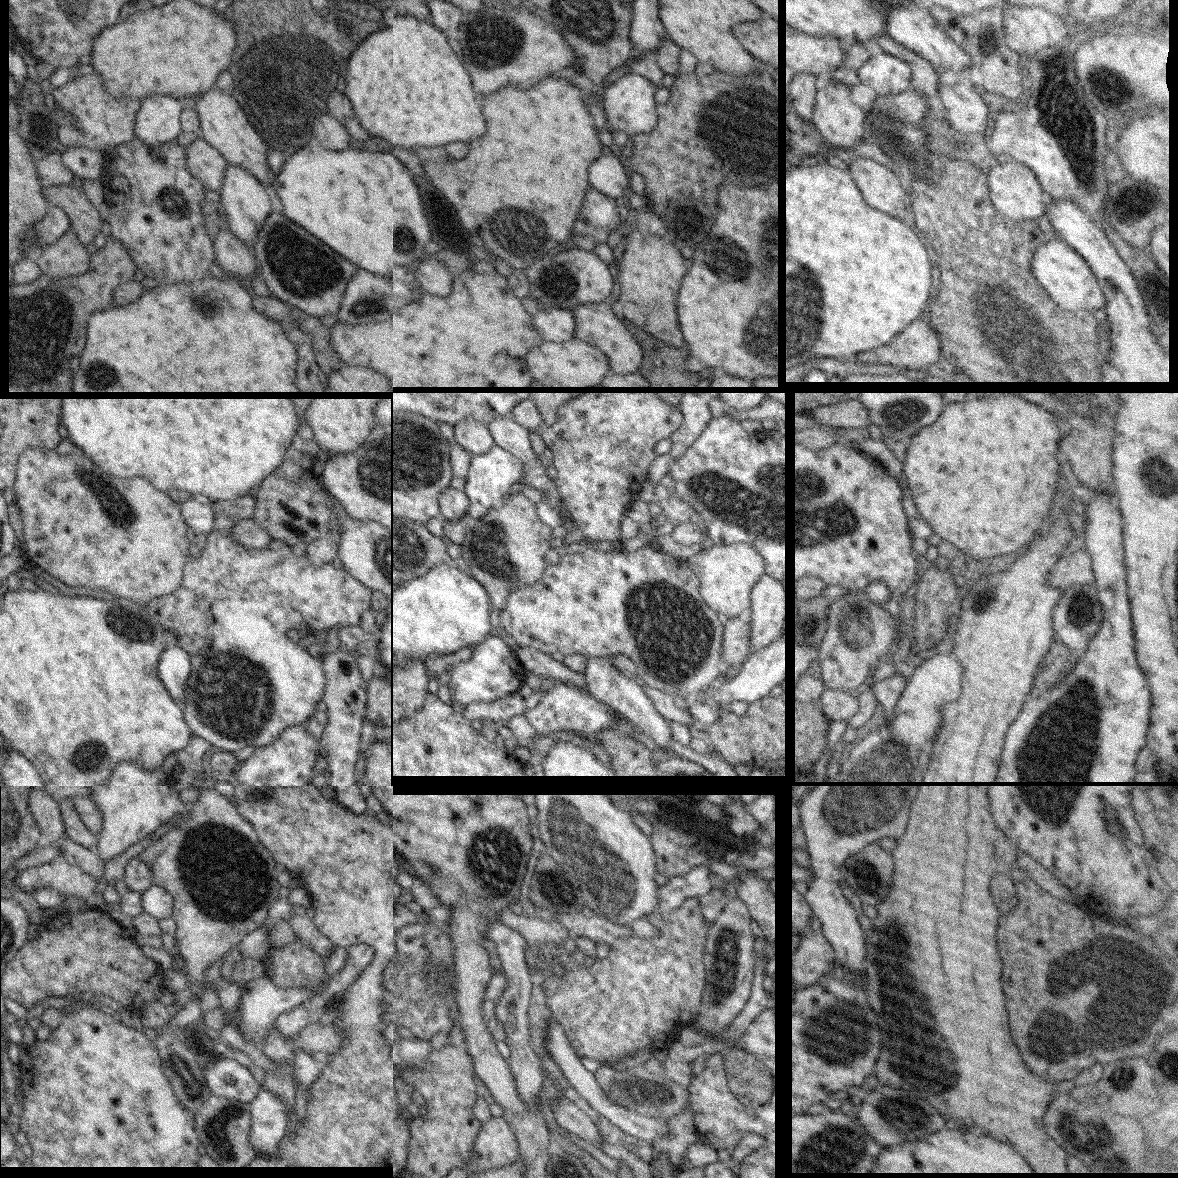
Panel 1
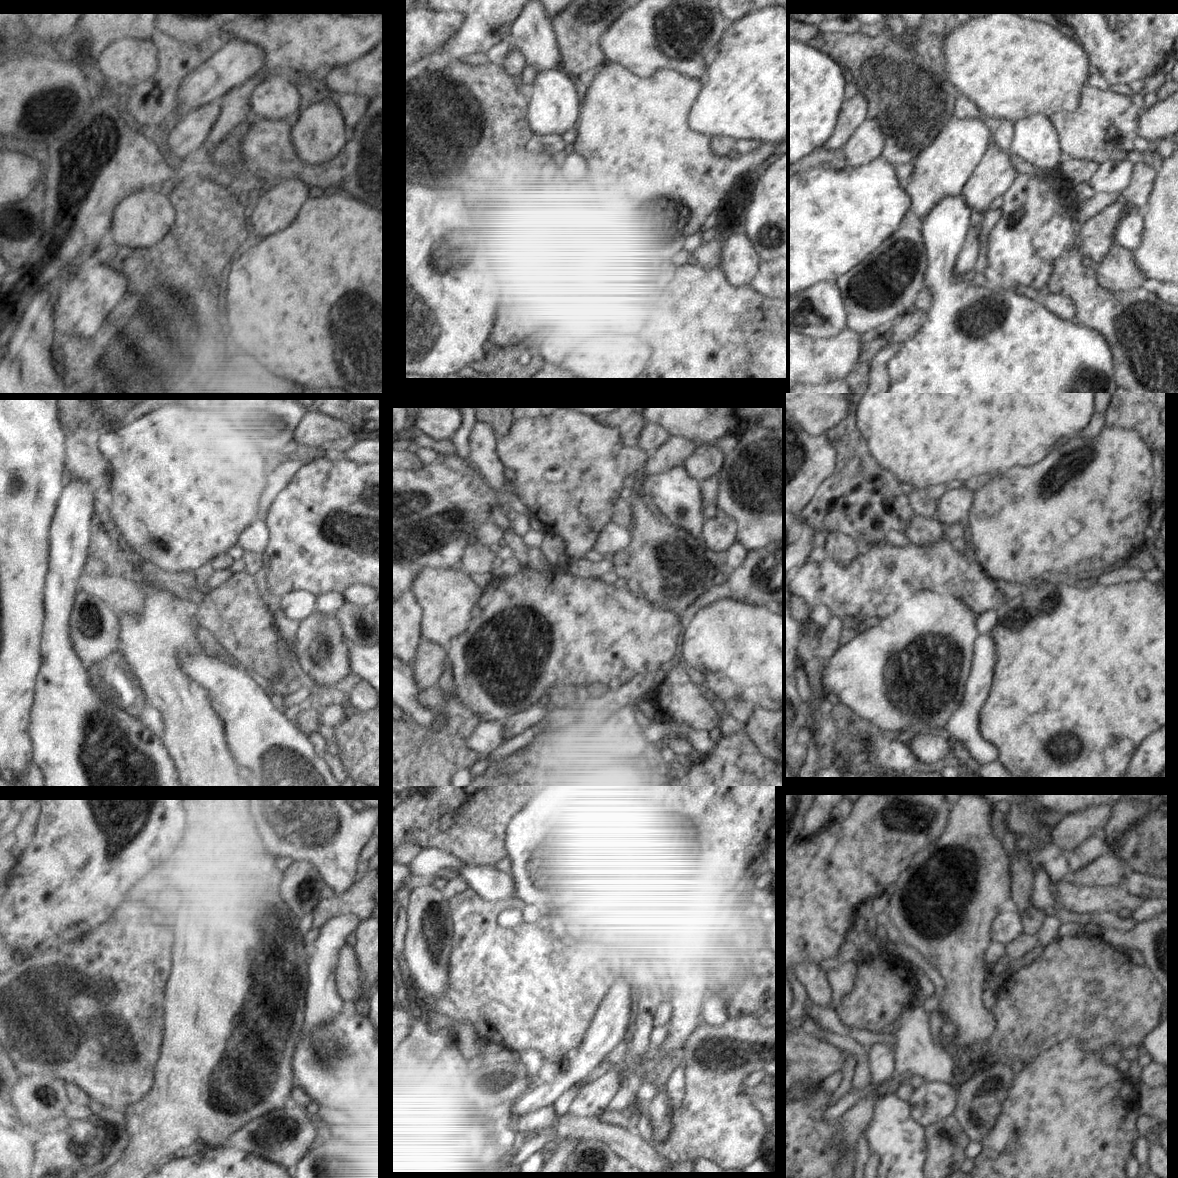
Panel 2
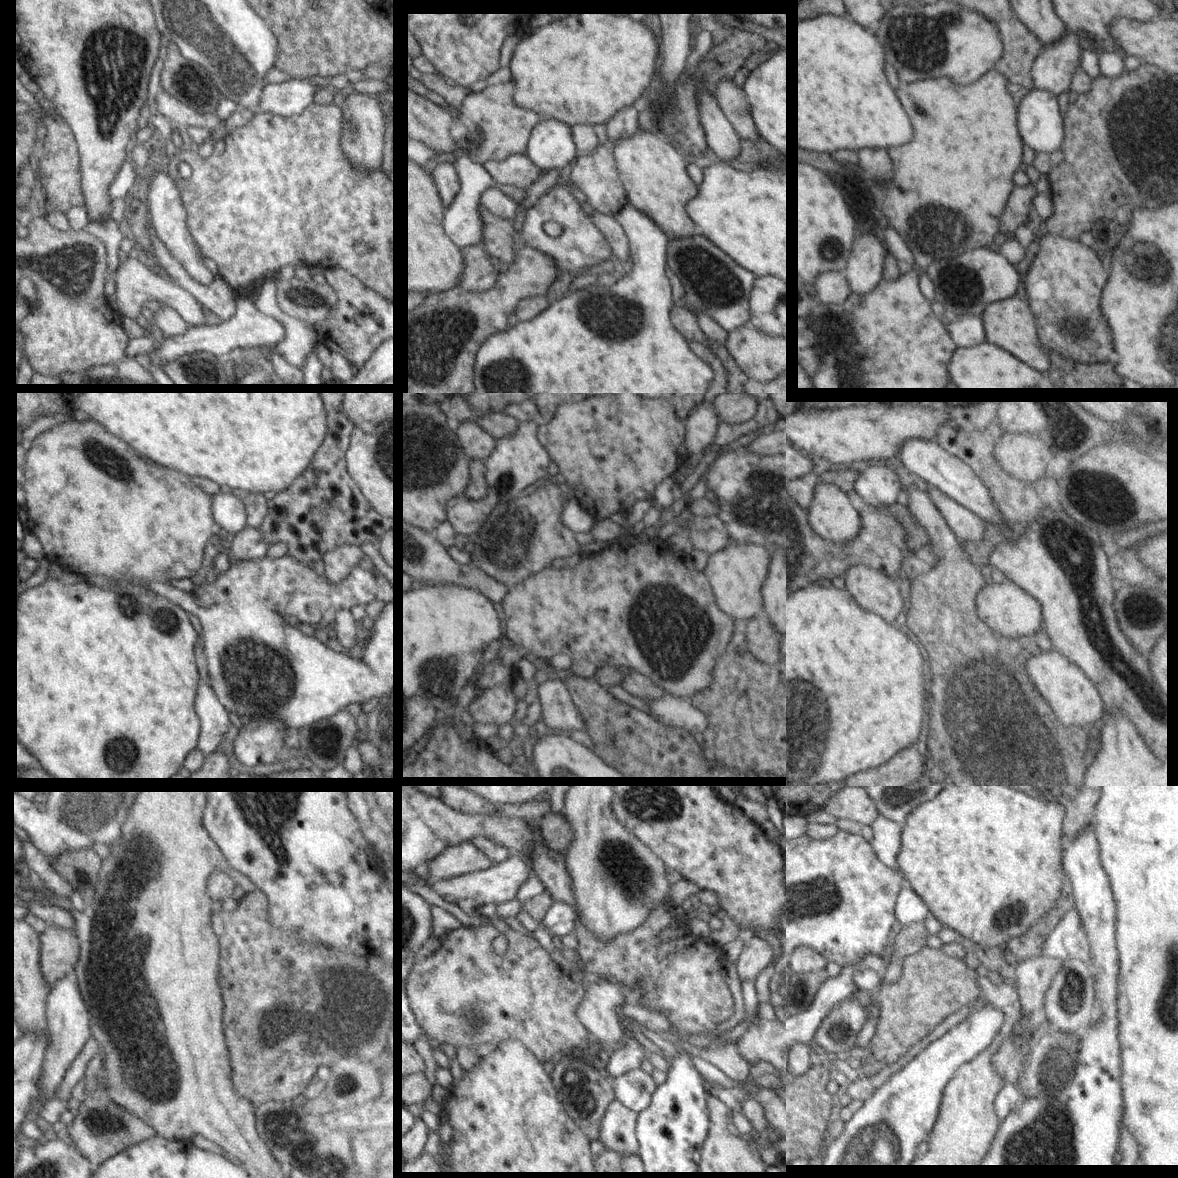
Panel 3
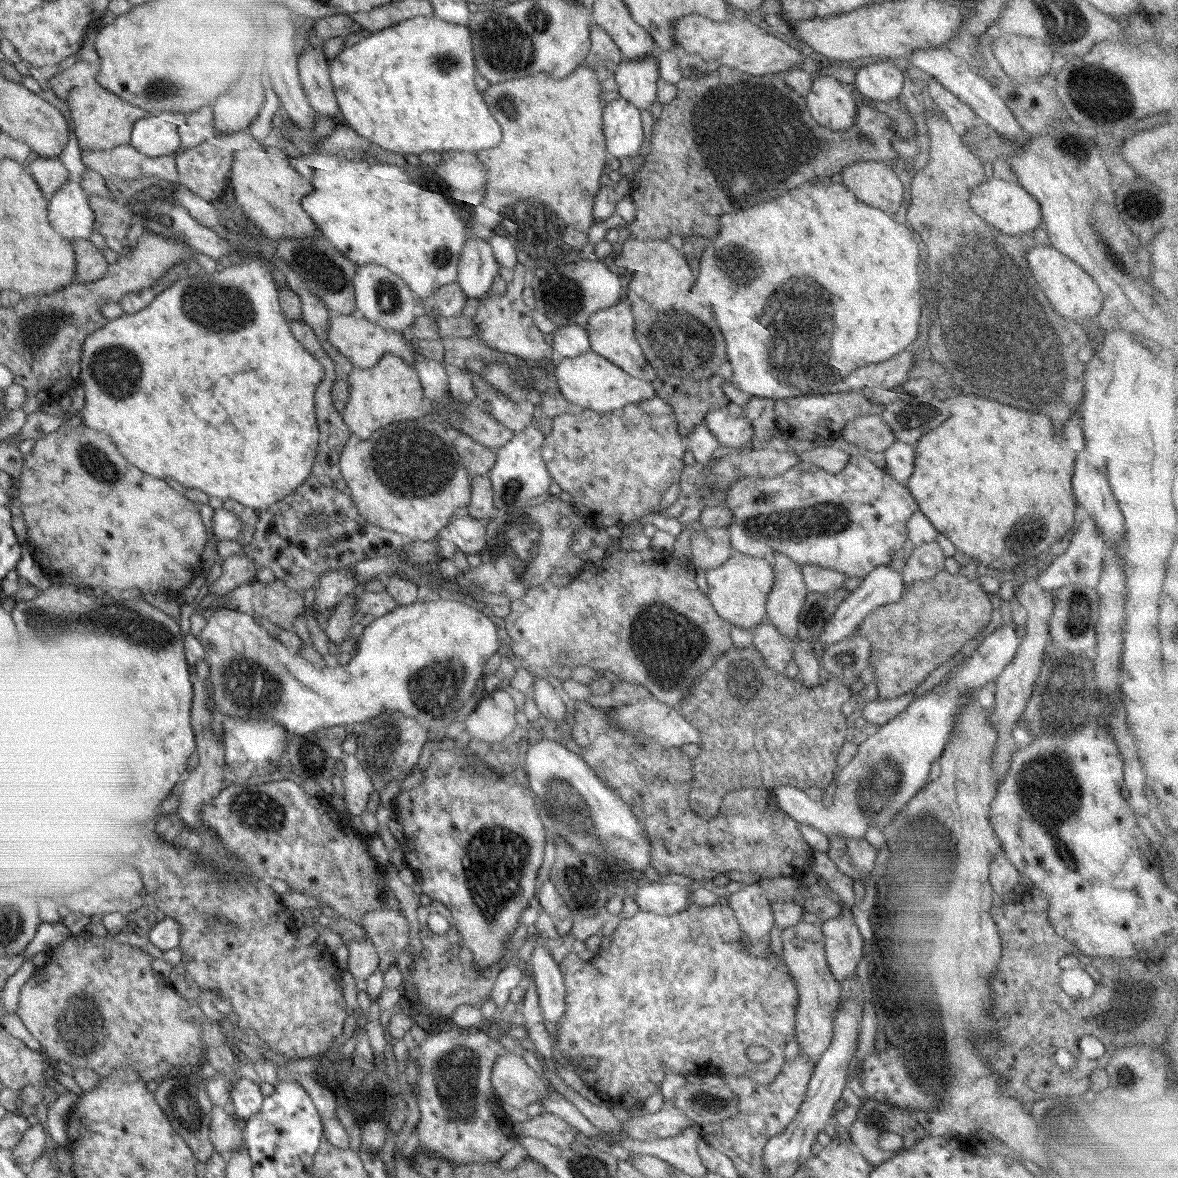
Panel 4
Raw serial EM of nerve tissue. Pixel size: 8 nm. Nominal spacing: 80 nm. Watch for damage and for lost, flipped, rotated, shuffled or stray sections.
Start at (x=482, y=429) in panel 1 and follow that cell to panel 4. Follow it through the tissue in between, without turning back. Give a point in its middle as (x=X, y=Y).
(x=478, y=459)

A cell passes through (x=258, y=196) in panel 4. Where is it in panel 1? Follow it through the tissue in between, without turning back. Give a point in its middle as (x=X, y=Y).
(x=225, y=126)

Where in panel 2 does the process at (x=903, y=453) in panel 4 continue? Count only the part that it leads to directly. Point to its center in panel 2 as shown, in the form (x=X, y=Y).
(x=276, y=481)

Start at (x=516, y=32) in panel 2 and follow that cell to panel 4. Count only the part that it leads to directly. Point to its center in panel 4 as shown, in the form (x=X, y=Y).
(x=637, y=82)

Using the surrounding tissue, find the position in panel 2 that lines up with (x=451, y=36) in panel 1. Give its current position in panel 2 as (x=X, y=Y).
(x=731, y=27)

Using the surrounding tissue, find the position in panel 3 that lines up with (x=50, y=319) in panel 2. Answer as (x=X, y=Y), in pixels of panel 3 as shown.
(x=1103, y=706)

